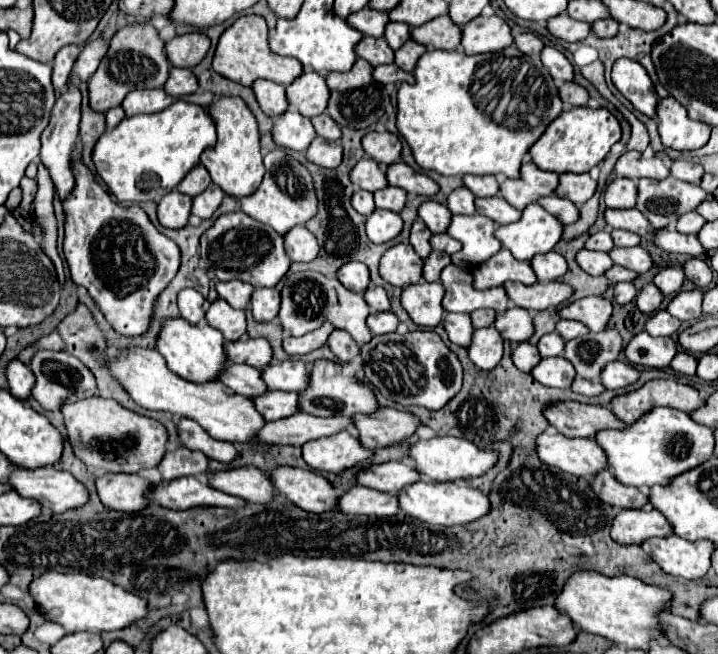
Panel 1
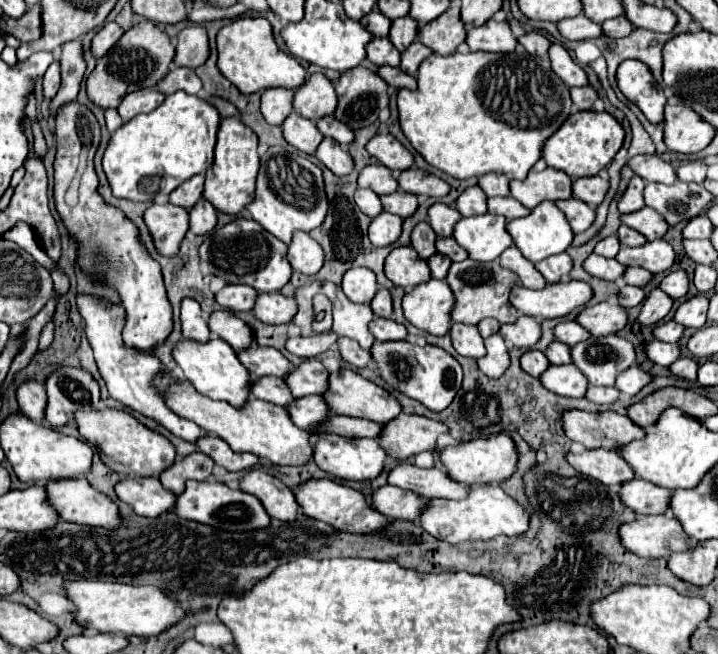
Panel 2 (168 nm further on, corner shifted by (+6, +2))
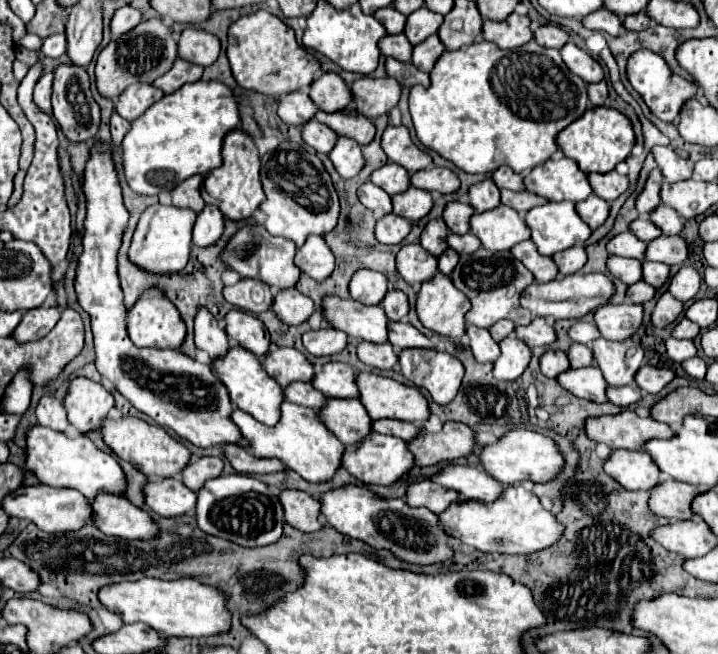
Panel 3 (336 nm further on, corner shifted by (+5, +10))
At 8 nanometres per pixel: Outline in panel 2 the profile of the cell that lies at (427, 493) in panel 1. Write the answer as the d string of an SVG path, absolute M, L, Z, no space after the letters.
M499 486L477 488L469 492L469 500L429 500L429 512L421 516L423 528L437 540L459 544L467 540L493 540L495 536L523 536L529 530L529 512L505 494Z

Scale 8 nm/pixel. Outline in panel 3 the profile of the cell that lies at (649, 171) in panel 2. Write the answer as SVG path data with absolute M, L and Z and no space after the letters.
M654 146L652 154L654 154L654 160L656 160L660 172L664 174L664 178L668 182L686 180L692 176L692 166L688 164L688 160L680 158L670 146Z

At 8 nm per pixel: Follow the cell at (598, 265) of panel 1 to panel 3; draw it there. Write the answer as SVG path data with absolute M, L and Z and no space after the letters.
M608 256L606 262L610 274L626 284L634 284L638 280L642 280L642 264L640 260L626 260L622 256Z

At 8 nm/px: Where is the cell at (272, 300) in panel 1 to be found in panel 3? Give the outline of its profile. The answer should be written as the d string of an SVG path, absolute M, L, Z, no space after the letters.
M296 288L278 290L274 296L272 312L284 324L302 324L314 312L314 302L308 296L300 294Z

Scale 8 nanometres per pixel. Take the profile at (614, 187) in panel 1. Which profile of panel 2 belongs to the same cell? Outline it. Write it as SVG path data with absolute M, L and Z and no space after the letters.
M633 176L631 182L629 182L629 188L625 190L623 198L619 200L621 214L637 212L639 208L645 206L645 202L643 202L643 188L645 188L645 180L641 176Z

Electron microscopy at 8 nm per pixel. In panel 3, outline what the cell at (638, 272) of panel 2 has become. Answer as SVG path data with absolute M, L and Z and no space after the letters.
M642 262L642 278L646 284L654 286L654 288L660 288L666 280L668 280L668 274L670 274L670 266L662 264L662 262Z

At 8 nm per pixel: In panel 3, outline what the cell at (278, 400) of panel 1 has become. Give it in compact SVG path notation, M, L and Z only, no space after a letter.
M326 398L326 408L320 408L318 416L322 416L326 428L330 428L330 432L334 432L334 436L344 444L354 444L370 432L370 416L358 398Z

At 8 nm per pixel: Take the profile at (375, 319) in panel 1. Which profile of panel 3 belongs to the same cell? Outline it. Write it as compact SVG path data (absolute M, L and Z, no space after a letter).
M390 322L388 324L388 342L394 346L394 350L402 348L434 348L434 344L412 324L408 322Z

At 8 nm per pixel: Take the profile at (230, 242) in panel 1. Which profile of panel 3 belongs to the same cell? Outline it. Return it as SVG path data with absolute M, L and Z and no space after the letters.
M246 224L238 228L236 234L230 236L222 252L222 262L230 270L238 272L242 278L256 278L274 290L284 290L292 288L300 276L300 270L294 264L294 254L296 254L296 244L292 240L270 236L270 232L266 232L264 226L260 224Z

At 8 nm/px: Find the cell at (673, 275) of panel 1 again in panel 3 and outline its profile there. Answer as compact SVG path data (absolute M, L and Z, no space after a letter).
M680 266L676 276L670 280L668 290L680 302L692 300L700 288L700 274L692 266Z

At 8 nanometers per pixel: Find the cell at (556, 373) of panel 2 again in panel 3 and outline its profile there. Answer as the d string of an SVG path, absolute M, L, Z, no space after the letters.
M598 366L592 368L570 368L570 372L562 372L556 378L562 388L572 392L578 398L592 400L592 402L606 402L606 380Z

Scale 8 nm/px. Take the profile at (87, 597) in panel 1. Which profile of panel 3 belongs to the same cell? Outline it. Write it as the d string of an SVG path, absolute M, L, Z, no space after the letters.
M142 578L136 582L108 584L98 590L98 600L108 612L122 616L124 624L142 622L164 636L210 636L230 628L230 612L226 610L224 594L212 586L204 586L194 578L160 580Z

